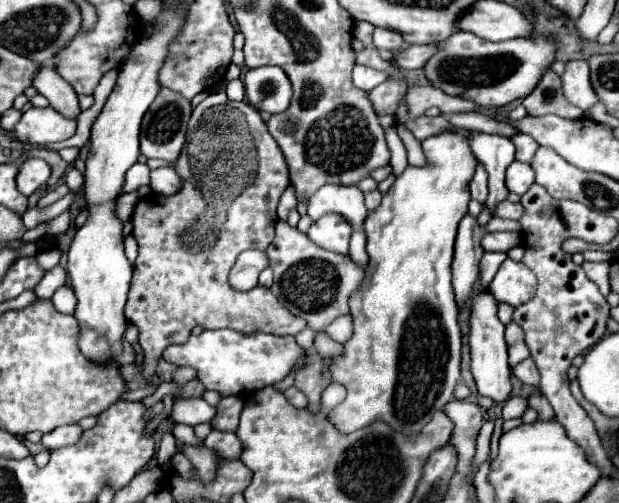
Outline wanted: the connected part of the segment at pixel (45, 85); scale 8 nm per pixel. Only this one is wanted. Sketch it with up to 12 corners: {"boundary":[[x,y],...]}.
{"boundary":[[41,67],[33,87],[51,107],[79,117],[77,93],[53,67]]}

